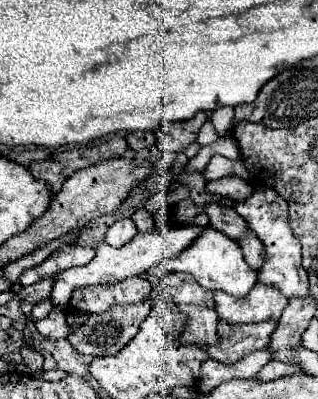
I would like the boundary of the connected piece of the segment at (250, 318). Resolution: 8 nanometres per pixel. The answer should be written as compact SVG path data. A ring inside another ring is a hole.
M255 284L255 288L243 296L227 296L227 292L215 292L215 310L219 318L229 324L255 324L263 320L279 320L287 298L279 296L275 288Z

